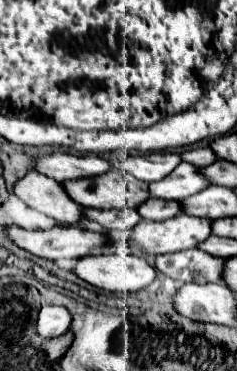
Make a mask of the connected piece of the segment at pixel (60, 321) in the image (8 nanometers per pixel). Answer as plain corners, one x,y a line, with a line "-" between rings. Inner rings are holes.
43,305
37,317
37,333
41,337
59,337
71,325
71,315
65,307

